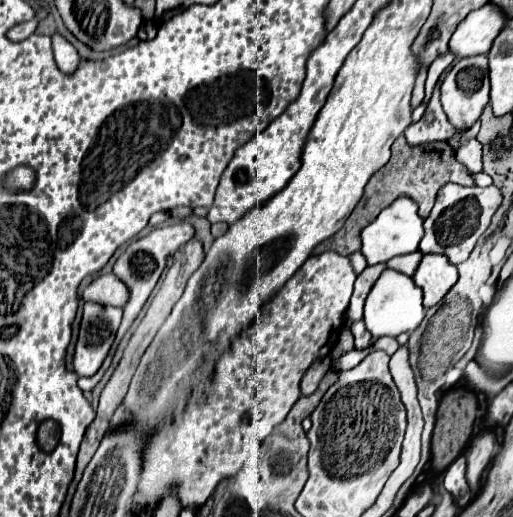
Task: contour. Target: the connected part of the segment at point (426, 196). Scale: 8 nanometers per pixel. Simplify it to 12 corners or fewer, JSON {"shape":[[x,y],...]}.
{"shape":[[447,142],[409,146],[367,182],[343,230],[313,254],[361,248],[359,232],[401,194],[427,218],[447,182],[473,186]]}

